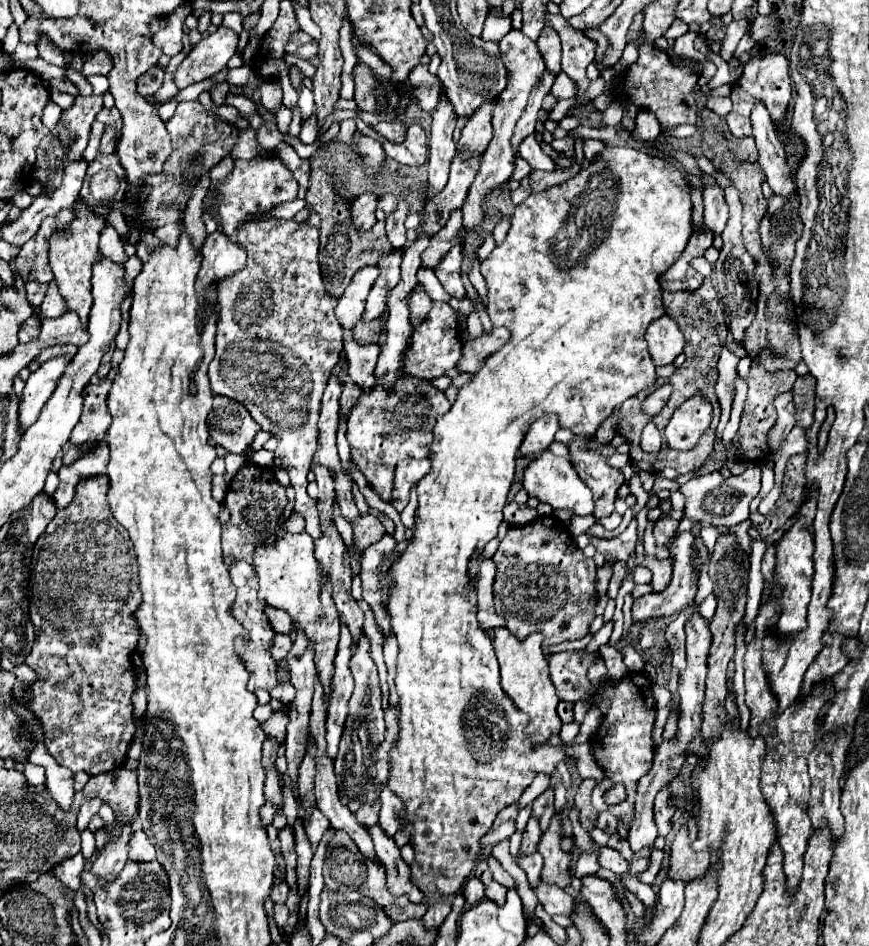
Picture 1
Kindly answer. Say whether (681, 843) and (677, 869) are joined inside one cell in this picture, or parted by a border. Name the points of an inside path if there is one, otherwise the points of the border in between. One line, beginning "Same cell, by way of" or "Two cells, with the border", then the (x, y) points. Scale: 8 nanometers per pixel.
Same cell, by way of (681, 856)

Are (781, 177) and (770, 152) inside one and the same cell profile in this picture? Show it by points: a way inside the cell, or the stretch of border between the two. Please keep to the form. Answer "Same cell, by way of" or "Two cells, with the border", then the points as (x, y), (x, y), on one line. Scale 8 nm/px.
Same cell, by way of (774, 165)

